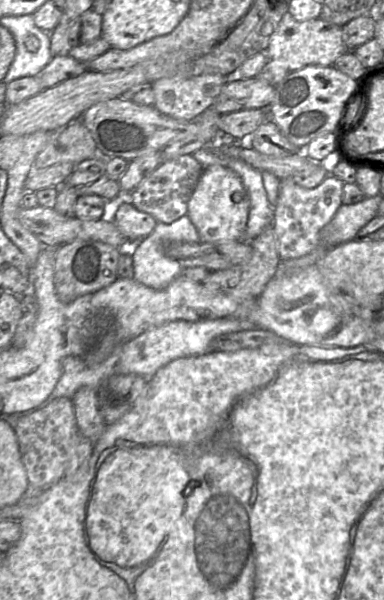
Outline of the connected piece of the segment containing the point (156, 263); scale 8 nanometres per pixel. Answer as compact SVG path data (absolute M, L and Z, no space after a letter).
M187 214L170 224L158 222L149 236L127 248L131 251L131 256L133 259L133 279L156 290L166 288L183 272L183 268L178 261L166 256L166 247L174 242L195 243L199 241L198 232Z

